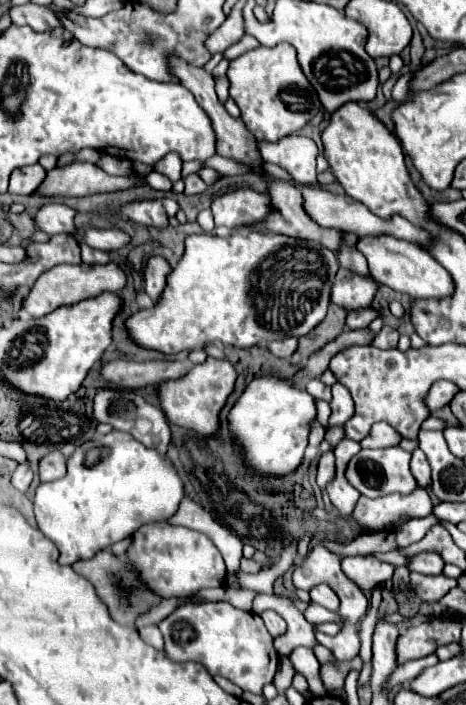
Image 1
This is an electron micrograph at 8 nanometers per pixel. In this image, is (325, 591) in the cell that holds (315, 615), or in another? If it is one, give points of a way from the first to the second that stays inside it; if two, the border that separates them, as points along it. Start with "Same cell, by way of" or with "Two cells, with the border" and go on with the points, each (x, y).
Two cells, with the border (311, 603), (319, 604), (320, 606), (323, 606), (324, 608), (331, 610), (332, 612), (337, 612)

